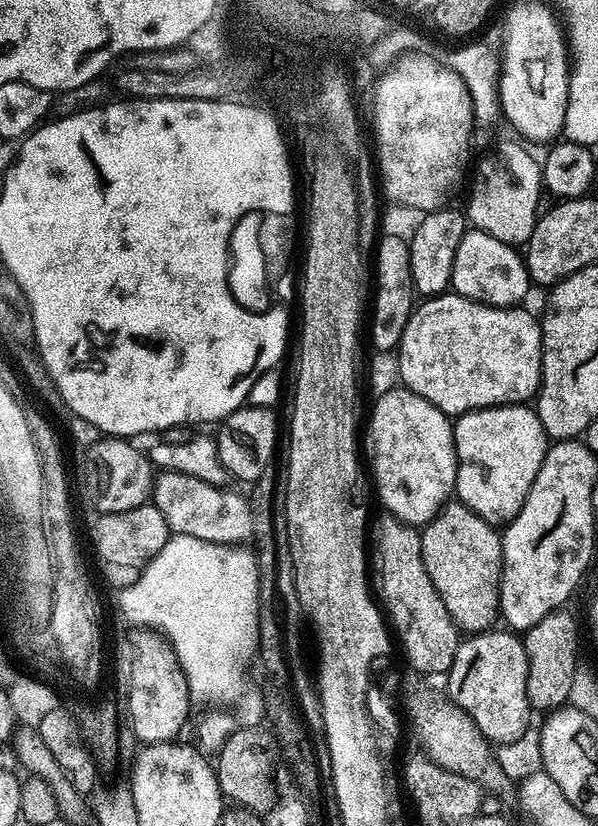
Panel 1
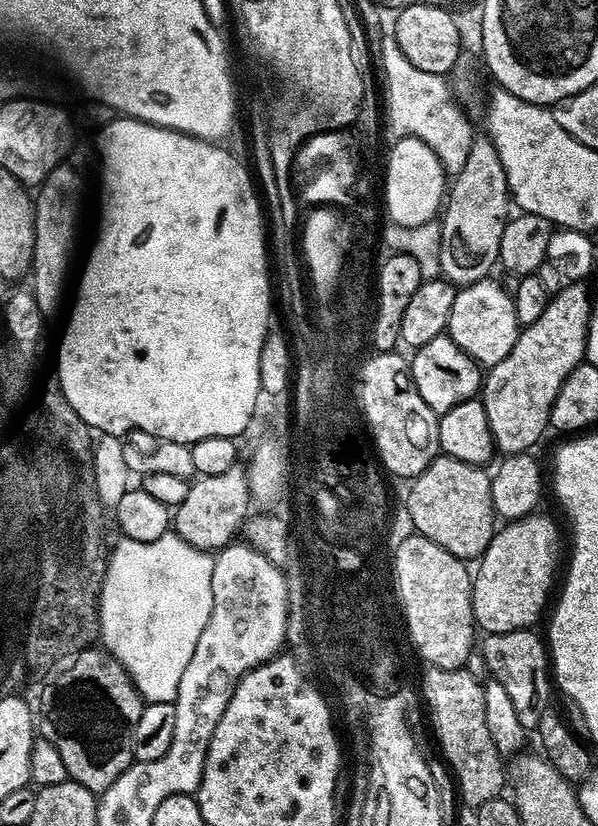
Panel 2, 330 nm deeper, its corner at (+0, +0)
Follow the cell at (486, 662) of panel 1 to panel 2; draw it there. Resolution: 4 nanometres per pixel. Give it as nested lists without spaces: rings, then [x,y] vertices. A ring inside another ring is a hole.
[[[521,630],[519,632],[493,632],[485,635],[484,640],[484,664],[489,668],[491,679],[497,680],[506,690],[507,697],[514,704],[514,711],[518,714],[518,721],[525,730],[535,730],[542,714],[549,707],[548,704],[548,680],[550,684],[550,652],[545,641],[535,636],[535,631]]]

